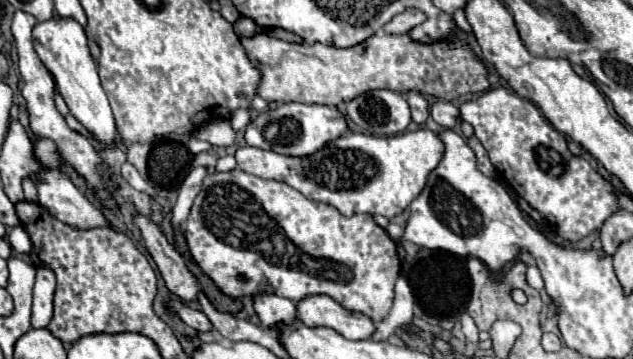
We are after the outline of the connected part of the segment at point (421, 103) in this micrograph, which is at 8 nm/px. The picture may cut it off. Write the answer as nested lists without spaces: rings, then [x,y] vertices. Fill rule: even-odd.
[[[409,89],[409,91],[405,91],[403,95],[405,95],[407,103],[409,103],[413,121],[419,123],[419,125],[423,125],[423,123],[427,121],[427,117],[429,117],[429,103],[427,103],[427,99],[423,97],[423,93],[419,93],[419,91],[415,91],[415,89]]]

